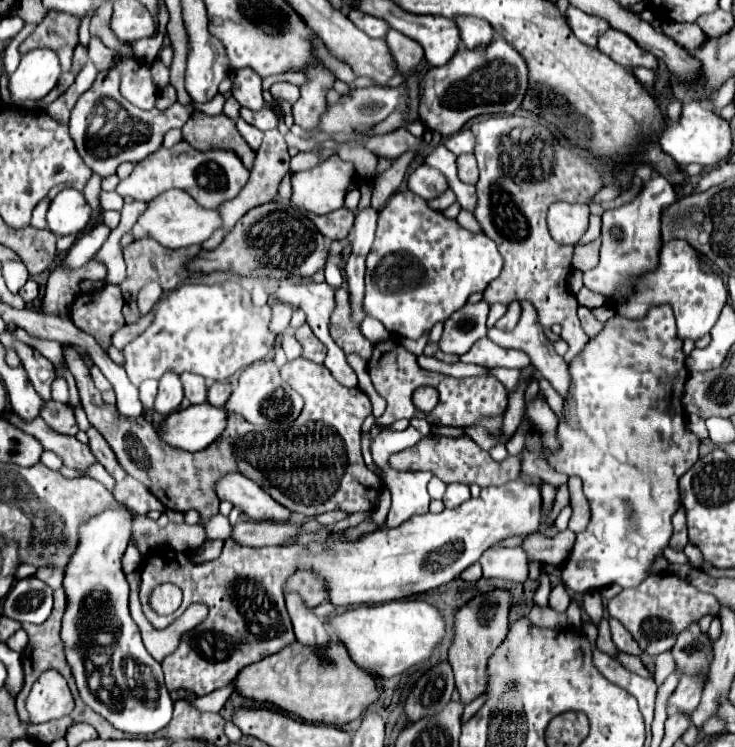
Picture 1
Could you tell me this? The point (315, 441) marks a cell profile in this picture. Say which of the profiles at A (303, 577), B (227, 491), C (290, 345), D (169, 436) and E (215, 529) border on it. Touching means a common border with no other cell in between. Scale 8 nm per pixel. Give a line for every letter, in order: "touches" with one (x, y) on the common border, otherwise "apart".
A: apart
B: touches (256, 483)
C: touches (293, 359)
D: touches (187, 449)
E: touches (210, 518)

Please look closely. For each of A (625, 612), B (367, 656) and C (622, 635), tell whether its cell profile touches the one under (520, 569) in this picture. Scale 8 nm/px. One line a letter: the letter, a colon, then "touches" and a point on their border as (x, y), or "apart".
A: apart
B: apart
C: apart

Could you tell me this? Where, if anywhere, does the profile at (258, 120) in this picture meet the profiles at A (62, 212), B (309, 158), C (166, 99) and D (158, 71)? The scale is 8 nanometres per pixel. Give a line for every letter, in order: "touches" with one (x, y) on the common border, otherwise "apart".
A: apart
B: apart
C: apart
D: apart

